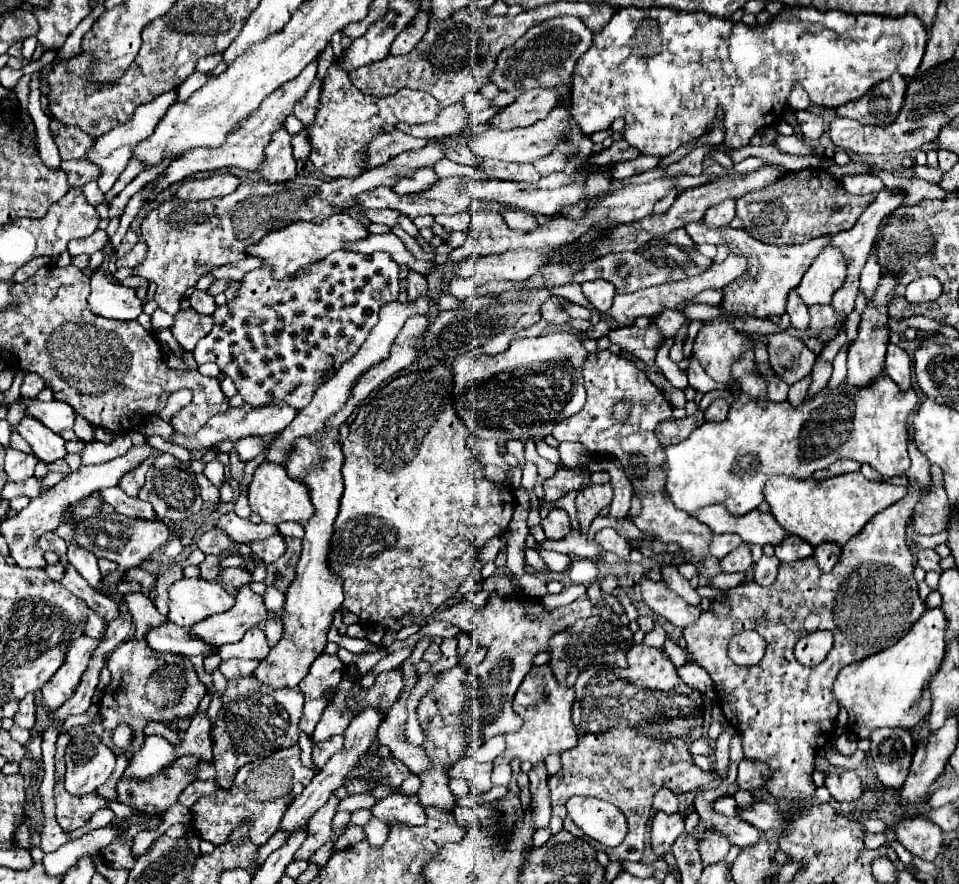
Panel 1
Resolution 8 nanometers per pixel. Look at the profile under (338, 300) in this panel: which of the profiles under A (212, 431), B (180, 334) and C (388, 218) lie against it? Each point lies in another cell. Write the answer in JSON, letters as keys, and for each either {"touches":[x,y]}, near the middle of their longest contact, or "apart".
{"A":{"touches":[271,403]},"B":{"touches":[206,335]},"C":"apart"}

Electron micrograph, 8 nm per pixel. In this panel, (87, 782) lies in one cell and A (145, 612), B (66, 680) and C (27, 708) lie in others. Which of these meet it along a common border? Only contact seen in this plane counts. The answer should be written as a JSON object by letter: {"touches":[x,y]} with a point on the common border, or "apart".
{"A":{"touches":[108,746]},"B":"apart","C":"apart"}

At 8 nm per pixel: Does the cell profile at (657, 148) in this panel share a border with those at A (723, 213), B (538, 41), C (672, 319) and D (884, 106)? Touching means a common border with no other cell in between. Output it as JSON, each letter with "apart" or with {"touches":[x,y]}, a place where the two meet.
{"A":"apart","B":{"touches":[574,67]},"C":"apart","D":{"touches":[873,86]}}

